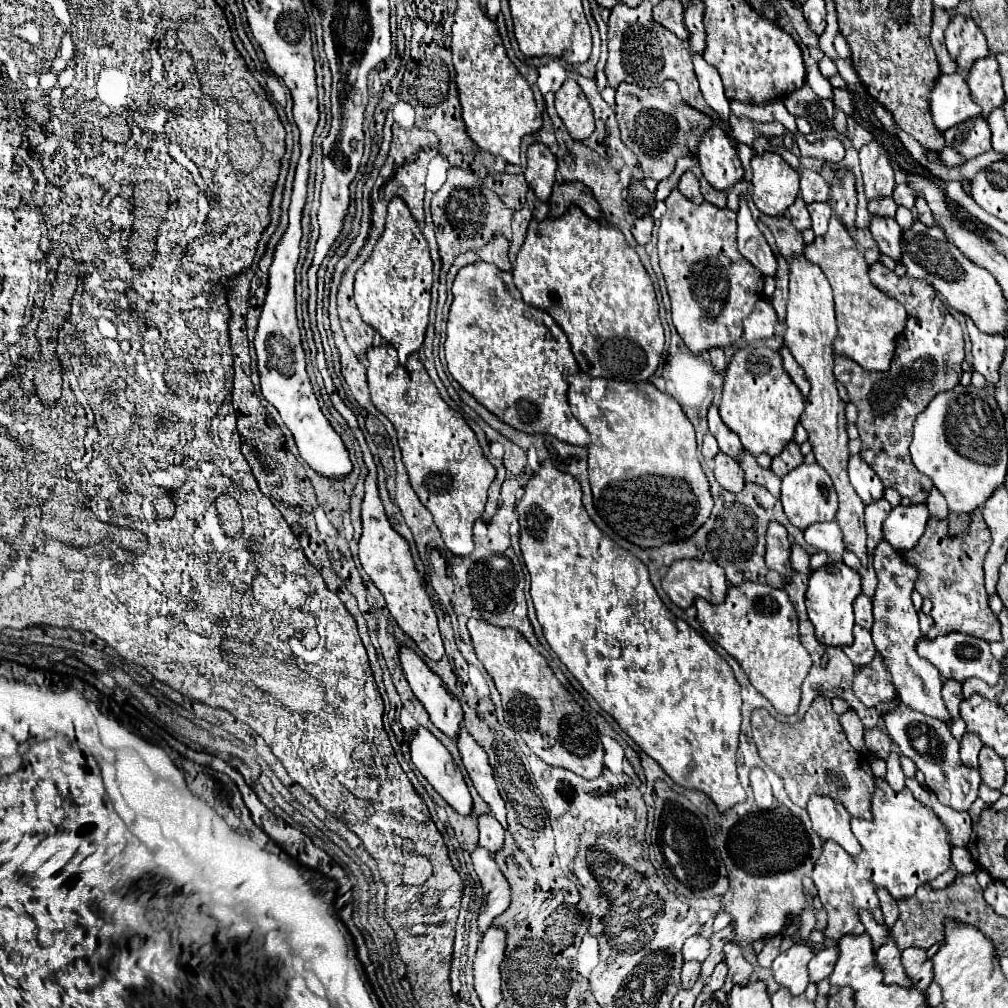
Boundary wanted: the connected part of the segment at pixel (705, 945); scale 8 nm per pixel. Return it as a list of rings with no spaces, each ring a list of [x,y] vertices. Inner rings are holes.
[[[692,935],[684,941],[684,961],[704,961],[708,957],[708,949],[710,949],[710,941],[702,935]]]

